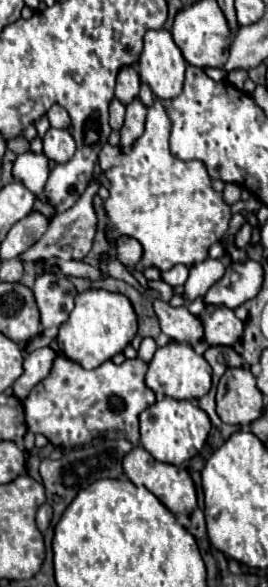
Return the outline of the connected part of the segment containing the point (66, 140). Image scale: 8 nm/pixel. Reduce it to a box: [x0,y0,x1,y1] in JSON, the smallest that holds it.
[43,129,75,163]

